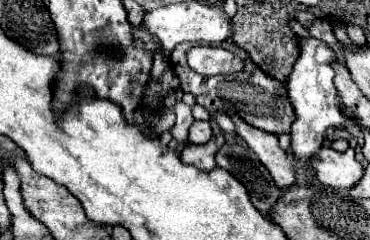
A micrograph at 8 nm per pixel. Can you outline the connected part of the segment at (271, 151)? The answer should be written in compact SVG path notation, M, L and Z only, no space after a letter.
M230 113L230 119L236 125L236 133L246 139L248 147L260 157L260 161L266 165L266 169L272 173L278 187L290 187L294 183L294 163L288 159L286 151L278 147L278 135L264 133L252 125L248 125L244 119L240 119L236 113Z

